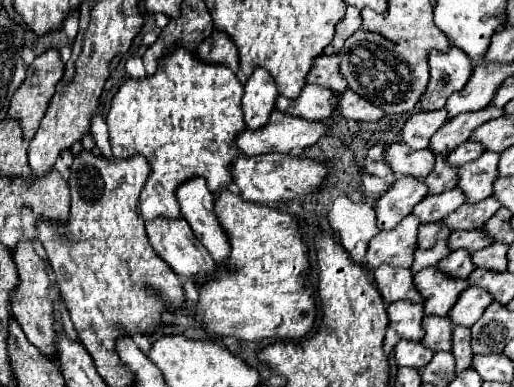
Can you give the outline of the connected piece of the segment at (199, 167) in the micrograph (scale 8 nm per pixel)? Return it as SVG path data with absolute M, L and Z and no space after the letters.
M178 47L172 53L168 53L164 59L160 59L158 71L152 77L138 79L138 81L130 79L120 87L120 91L112 101L106 123L110 129L112 151L118 159L142 155L150 163L152 173L140 195L140 211L144 221L154 221L156 217L180 219L182 213L176 201L178 185L182 185L190 177L204 177L208 181L208 189L212 193L218 193L220 189L232 183L230 167L240 155L236 147L236 135L246 129L244 115L242 115L242 83L224 65L202 63L194 53L190 53L184 47Z

